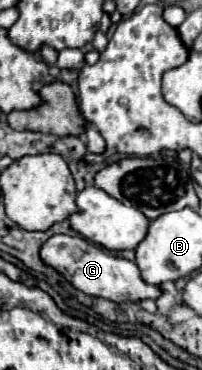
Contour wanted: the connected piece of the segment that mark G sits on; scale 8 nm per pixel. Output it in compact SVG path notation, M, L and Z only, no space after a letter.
M56 234L52 236L42 248L40 248L42 260L56 268L68 282L72 282L78 290L90 296L100 296L112 302L140 302L146 298L156 300L162 292L158 286L150 286L140 278L140 270L134 262L126 258L118 258L110 254L108 250L90 244L88 240L80 236L66 236L66 234Z

